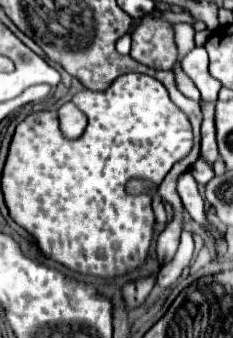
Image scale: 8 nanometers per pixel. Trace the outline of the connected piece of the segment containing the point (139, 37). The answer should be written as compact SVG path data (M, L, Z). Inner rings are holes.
M145 16L141 26L131 34L131 58L155 70L171 70L177 60L177 46L173 40L173 24Z

